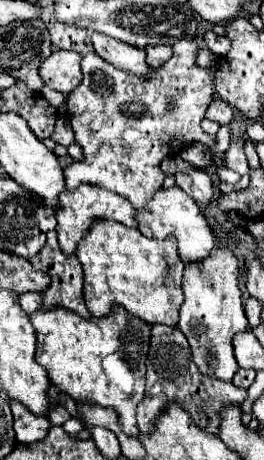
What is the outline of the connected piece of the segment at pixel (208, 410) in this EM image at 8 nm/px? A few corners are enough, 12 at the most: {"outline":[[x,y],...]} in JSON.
{"outline":[[152,326],[138,430],[172,402],[218,434],[246,390],[196,368],[178,328]]}

